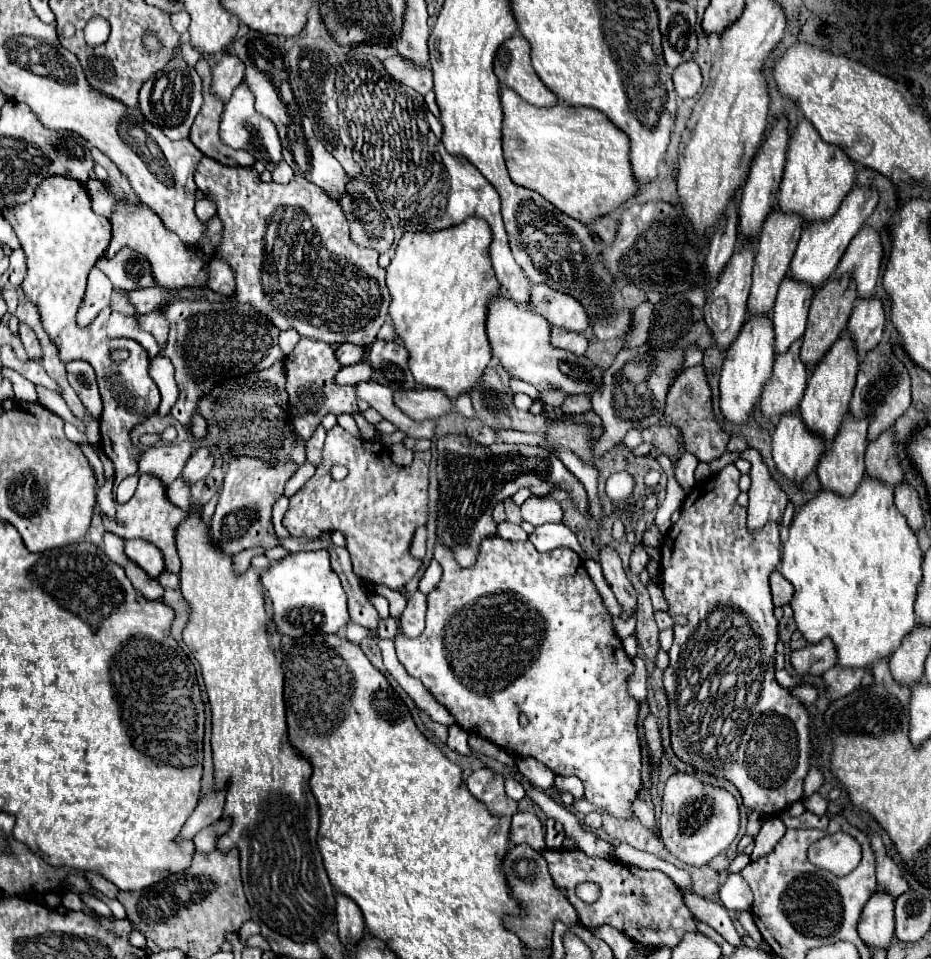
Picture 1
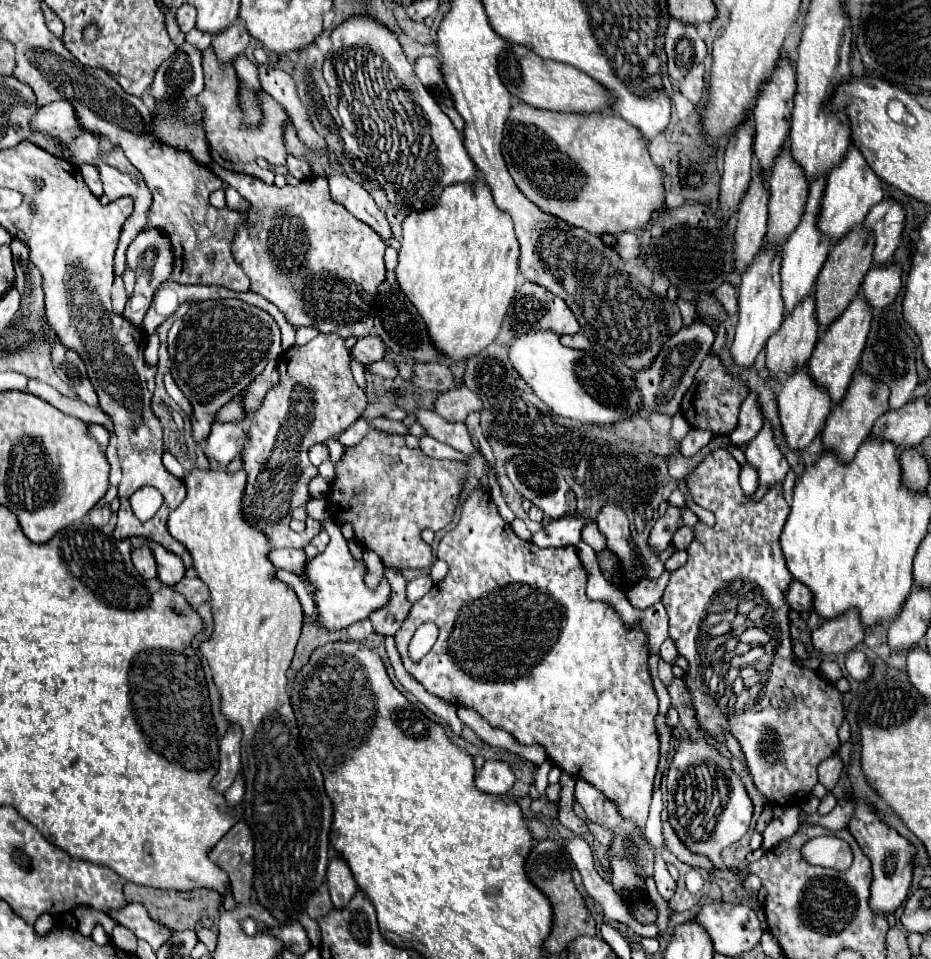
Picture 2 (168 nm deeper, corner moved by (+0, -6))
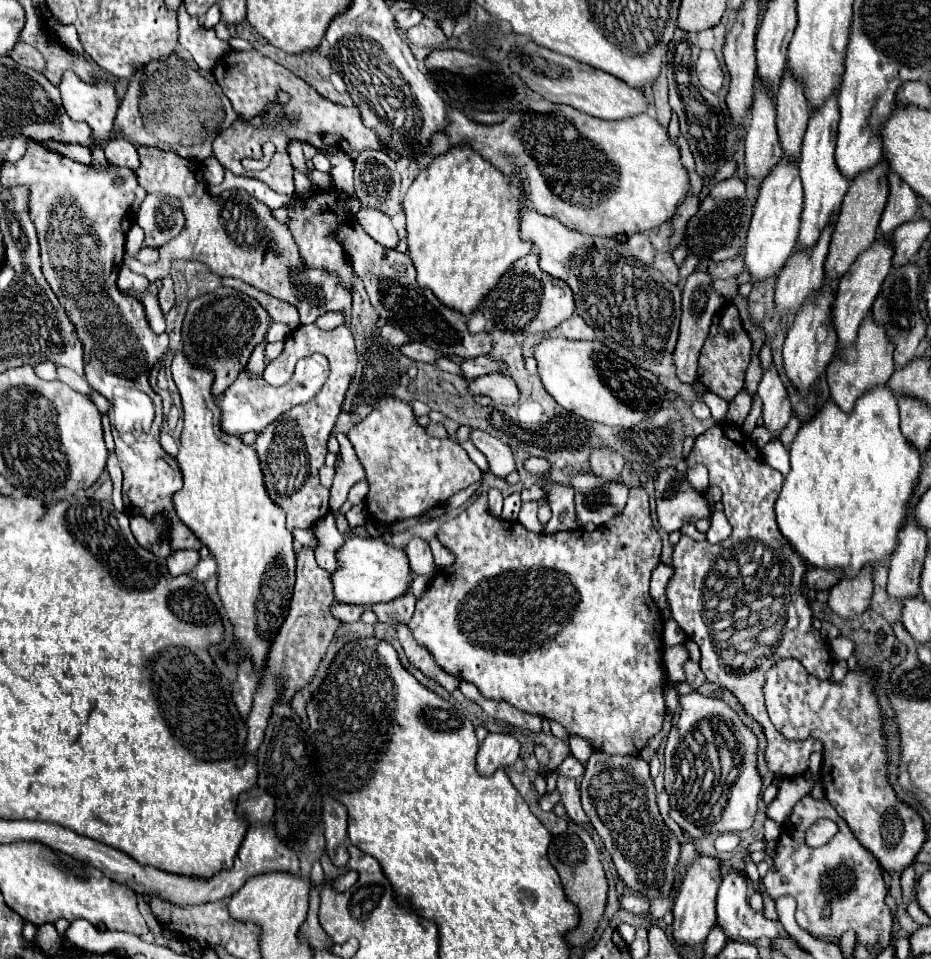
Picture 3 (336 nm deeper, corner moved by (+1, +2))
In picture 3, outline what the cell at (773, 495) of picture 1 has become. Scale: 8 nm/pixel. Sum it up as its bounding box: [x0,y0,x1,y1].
[757,368,791,440]

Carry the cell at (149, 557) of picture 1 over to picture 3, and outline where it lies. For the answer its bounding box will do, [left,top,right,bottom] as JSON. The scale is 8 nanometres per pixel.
[167,550,199,576]

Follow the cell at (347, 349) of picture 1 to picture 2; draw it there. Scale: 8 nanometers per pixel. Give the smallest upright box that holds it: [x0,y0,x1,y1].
[352,336,386,364]

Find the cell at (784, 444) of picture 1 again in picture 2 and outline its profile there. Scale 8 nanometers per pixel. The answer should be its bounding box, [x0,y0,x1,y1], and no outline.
[778,368,832,450]

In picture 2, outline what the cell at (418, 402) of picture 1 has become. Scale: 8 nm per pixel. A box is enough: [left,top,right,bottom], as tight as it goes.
[434,386,484,422]

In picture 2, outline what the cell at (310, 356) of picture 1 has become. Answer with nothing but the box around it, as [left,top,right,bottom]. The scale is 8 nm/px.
[242,334,366,548]

